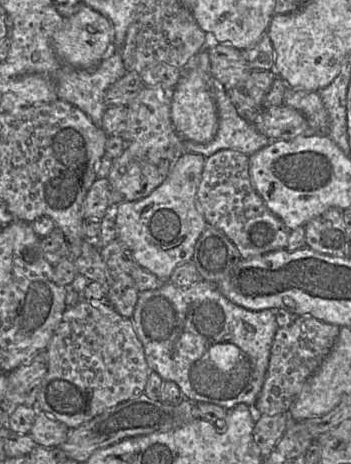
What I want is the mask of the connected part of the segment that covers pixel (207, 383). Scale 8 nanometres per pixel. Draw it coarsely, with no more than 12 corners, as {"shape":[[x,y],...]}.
{"shape":[[210,282],[139,292],[149,368],[254,405],[279,326]]}

